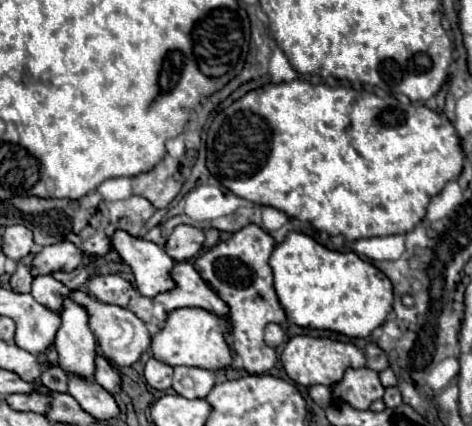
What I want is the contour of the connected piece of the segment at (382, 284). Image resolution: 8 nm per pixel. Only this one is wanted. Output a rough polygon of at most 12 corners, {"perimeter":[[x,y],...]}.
{"perimeter":[[289,232],[269,260],[287,320],[367,338],[393,304],[355,252]]}

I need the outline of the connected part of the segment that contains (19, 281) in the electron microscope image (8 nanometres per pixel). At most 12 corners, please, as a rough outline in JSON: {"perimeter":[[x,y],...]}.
{"perimeter":[[17,264],[11,276],[11,290],[31,292],[29,266]]}

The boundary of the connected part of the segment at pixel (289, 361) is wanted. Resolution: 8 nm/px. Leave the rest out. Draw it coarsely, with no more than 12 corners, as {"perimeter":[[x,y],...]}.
{"perimeter":[[293,336],[281,364],[299,386],[333,386],[363,368],[351,342]]}

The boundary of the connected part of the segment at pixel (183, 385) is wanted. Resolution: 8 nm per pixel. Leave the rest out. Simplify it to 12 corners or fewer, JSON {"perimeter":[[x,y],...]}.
{"perimeter":[[177,366],[173,390],[183,398],[205,398],[215,374]]}

